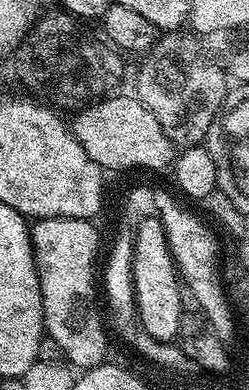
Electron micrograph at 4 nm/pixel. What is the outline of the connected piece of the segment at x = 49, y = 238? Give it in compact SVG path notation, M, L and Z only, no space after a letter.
M44 217L30 225L30 245L38 265L45 332L60 343L63 358L75 370L94 369L107 360L106 329L94 302L94 260L98 257L98 229L90 219Z

